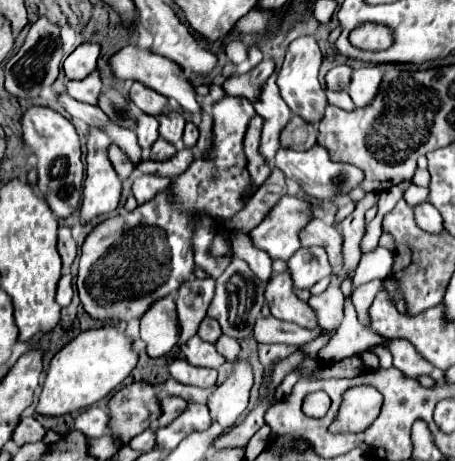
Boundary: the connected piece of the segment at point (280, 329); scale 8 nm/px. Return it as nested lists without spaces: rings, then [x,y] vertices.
[[[272,315],[260,317],[254,327],[254,339],[258,343],[290,343],[290,345],[304,345],[314,341],[320,335],[320,327],[308,329],[298,327],[291,322],[278,321]]]

